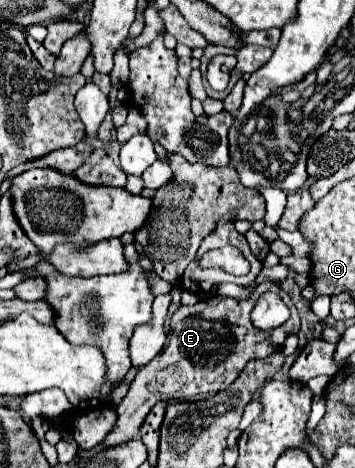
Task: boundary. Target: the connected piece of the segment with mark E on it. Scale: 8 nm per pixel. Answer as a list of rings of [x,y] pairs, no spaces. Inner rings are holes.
[[[272,282],[260,284],[248,302],[240,302],[240,300],[226,298],[226,296],[216,296],[208,302],[198,302],[194,306],[180,306],[172,314],[168,340],[166,340],[162,352],[150,364],[146,364],[138,372],[134,382],[130,384],[128,394],[122,398],[120,406],[116,408],[118,422],[102,444],[114,446],[114,444],[122,444],[122,442],[136,438],[146,414],[158,402],[206,400],[206,398],[218,394],[220,390],[226,390],[238,378],[238,374],[242,372],[242,368],[246,366],[248,360],[266,358],[268,354],[280,350],[286,336],[292,332],[298,332],[298,330],[300,330],[298,310],[294,308],[290,296],[284,294],[284,290]],[[264,292],[276,292],[278,296],[282,296],[286,306],[290,308],[290,320],[286,324],[282,324],[280,328],[272,328],[266,332],[258,330],[250,318],[250,312],[254,310],[256,300]]]

